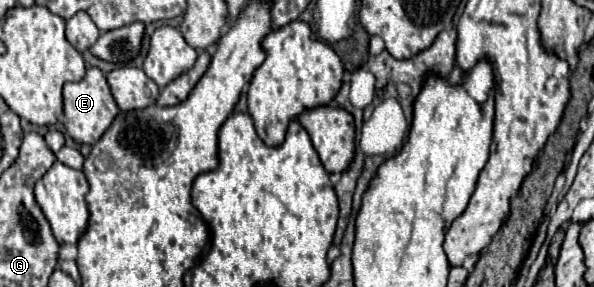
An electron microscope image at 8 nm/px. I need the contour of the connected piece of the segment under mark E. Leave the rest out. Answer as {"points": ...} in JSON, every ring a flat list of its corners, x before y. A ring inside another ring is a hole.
{"points":[[88,68,80,82,68,82,64,86,64,128,78,144,96,144,100,136,108,130,108,124,116,118,118,104,110,92,106,76,98,68]]}

